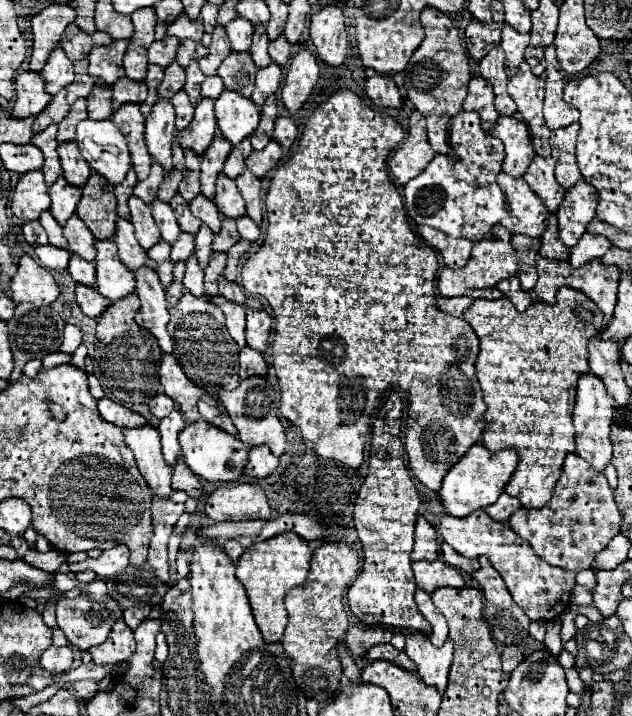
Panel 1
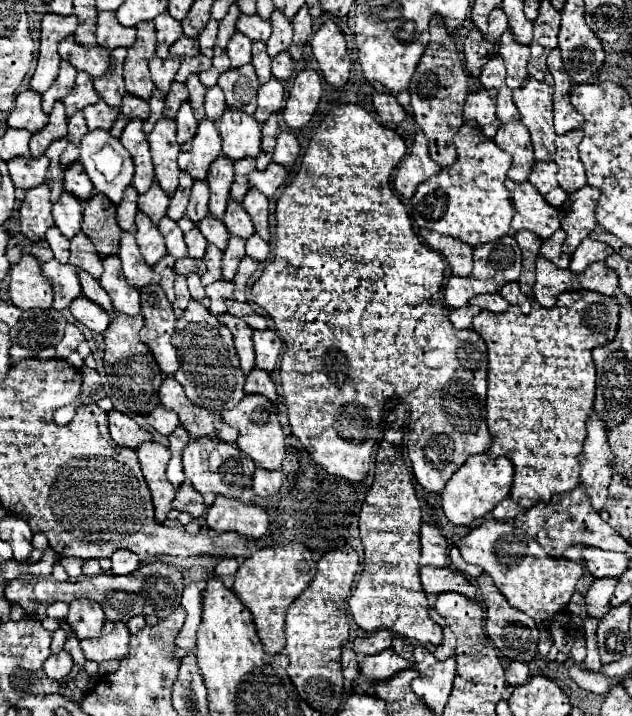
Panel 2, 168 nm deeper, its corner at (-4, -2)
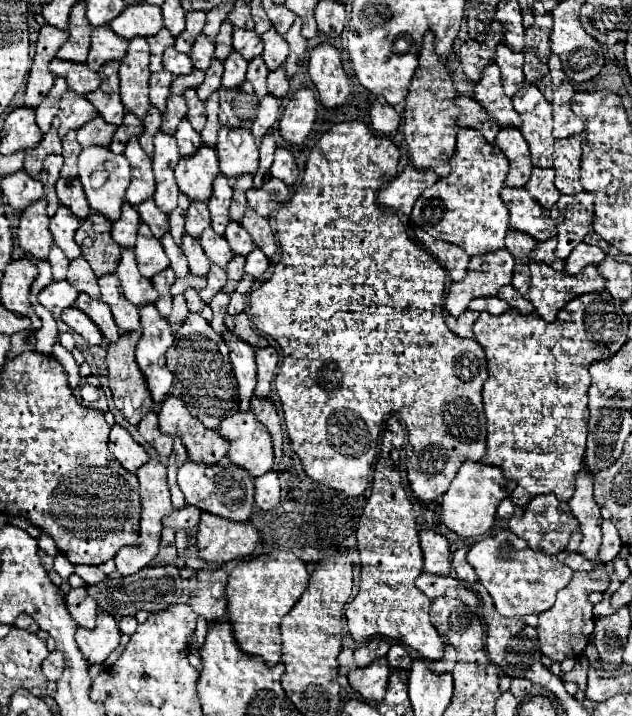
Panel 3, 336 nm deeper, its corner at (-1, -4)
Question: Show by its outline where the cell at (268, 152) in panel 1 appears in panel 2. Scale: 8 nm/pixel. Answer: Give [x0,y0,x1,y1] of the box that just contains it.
[249,163,287,199]

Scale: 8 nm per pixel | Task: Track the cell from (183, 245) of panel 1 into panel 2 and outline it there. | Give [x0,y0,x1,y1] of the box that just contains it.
[175,257,205,275]

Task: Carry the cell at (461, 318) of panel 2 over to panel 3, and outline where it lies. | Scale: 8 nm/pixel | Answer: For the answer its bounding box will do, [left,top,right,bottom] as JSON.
[452,311,478,337]

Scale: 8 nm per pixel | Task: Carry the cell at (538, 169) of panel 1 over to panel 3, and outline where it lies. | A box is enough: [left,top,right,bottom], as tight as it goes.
[526,167,560,209]

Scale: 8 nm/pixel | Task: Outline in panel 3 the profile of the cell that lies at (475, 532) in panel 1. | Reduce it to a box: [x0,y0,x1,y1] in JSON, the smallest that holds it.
[468,531,572,617]

